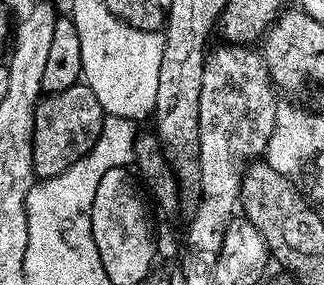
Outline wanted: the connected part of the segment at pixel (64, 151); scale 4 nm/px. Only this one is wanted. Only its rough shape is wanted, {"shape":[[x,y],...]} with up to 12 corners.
{"shape":[[85,84],[35,108],[40,179],[63,174],[93,148],[105,111]]}

